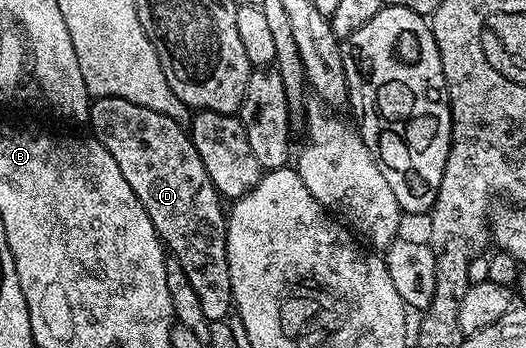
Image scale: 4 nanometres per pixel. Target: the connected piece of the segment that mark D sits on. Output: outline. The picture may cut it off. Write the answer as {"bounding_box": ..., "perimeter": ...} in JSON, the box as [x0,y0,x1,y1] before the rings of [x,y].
{"bounding_box":[90,97,233,321],"perimeter":[[[121,97],[95,99],[91,104],[90,127],[93,138],[105,145],[109,153],[113,153],[113,161],[117,161],[125,181],[129,181],[129,189],[137,193],[137,201],[141,201],[145,213],[149,213],[149,221],[153,221],[155,232],[163,240],[164,248],[179,263],[189,279],[189,284],[197,293],[205,317],[210,321],[226,320],[232,314],[233,300],[227,260],[225,203],[215,190],[213,181],[209,181],[209,173],[205,173],[205,165],[193,145],[190,134],[184,127],[177,125],[173,117],[157,113],[145,105],[133,105],[133,101],[125,101]]]}

